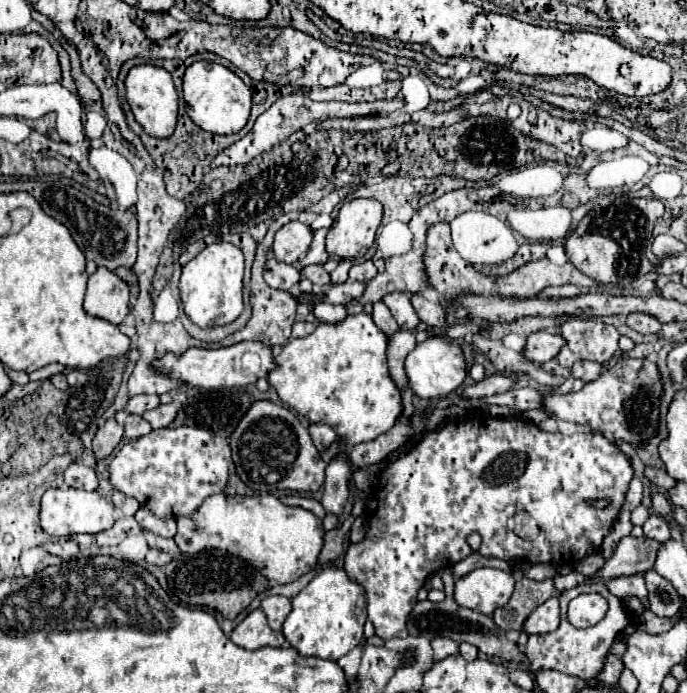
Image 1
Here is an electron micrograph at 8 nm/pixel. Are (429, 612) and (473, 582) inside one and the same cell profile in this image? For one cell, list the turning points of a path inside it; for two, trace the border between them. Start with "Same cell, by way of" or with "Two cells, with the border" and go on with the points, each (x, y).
Two cells, with the border (455, 579), (453, 598), (458, 605), (478, 613), (483, 613), (484, 615), (493, 616)

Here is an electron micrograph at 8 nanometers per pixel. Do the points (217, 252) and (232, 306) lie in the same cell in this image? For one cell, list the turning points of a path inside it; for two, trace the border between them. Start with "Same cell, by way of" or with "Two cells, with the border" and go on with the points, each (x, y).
Same cell, by way of (221, 269)

